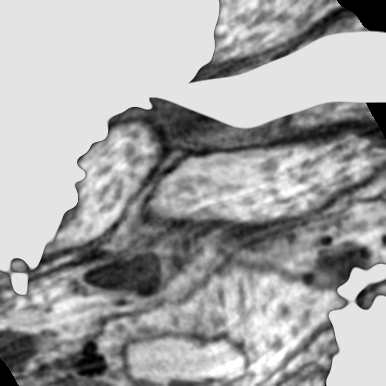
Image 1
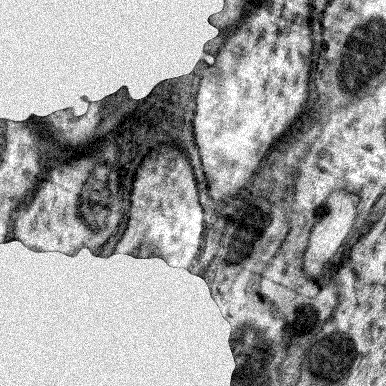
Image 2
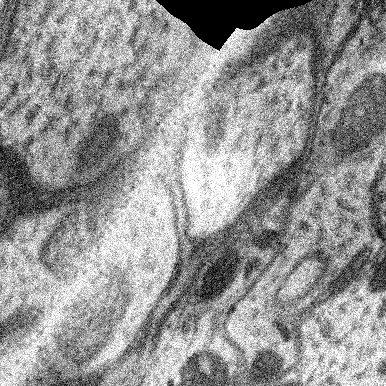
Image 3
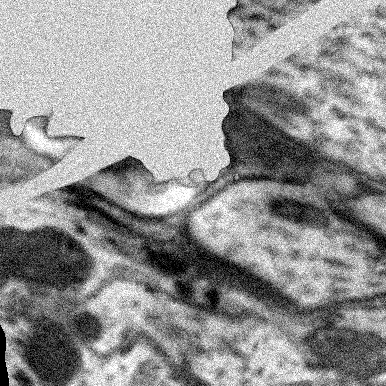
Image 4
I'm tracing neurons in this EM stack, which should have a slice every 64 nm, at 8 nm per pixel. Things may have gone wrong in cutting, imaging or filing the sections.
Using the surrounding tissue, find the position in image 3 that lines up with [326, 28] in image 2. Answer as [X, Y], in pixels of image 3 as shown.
[328, 85]

